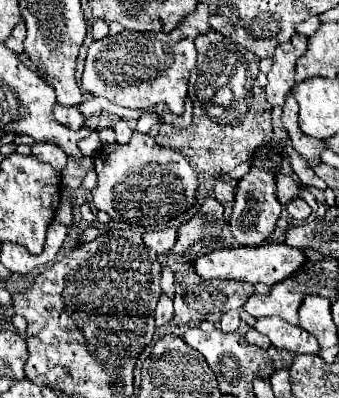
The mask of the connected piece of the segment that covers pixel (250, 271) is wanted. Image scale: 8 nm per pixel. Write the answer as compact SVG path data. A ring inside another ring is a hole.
M264 243L258 247L238 247L238 249L220 249L196 259L196 273L202 279L236 279L248 283L276 285L292 277L306 263L306 255L300 249L288 247L284 243Z

